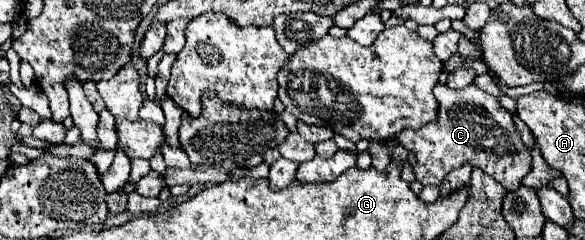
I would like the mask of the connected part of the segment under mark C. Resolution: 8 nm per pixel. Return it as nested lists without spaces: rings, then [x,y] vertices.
[[[438,83],[434,87],[434,97],[440,103],[438,119],[416,131],[402,131],[402,135],[396,135],[394,139],[408,151],[416,153],[416,179],[422,185],[440,185],[452,169],[460,167],[462,163],[470,163],[486,171],[508,191],[516,191],[516,187],[532,169],[532,157],[514,127],[512,113],[506,111],[496,97],[484,93],[476,85],[450,89]]]

